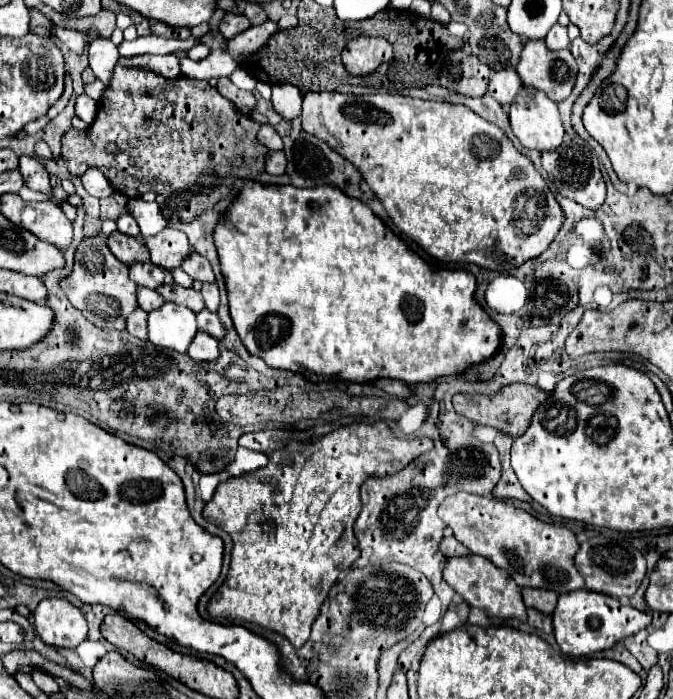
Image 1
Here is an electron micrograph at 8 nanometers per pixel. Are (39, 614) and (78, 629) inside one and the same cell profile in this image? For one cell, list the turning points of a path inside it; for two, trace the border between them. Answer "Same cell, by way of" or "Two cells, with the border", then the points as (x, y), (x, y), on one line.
Same cell, by way of (47, 624)

